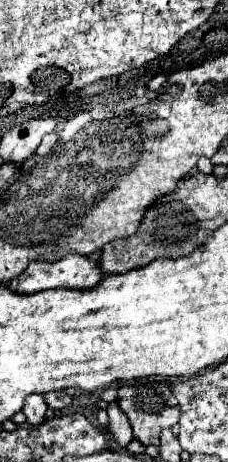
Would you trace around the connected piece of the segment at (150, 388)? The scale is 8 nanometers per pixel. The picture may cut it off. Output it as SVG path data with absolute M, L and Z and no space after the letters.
M142 378L142 380L136 380L132 384L130 382L120 384L118 406L128 416L130 424L132 424L134 438L140 440L144 446L158 444L160 432L164 428L172 428L178 422L178 414L180 414L178 402L176 402L174 394L170 392L170 386L168 386L166 378Z

